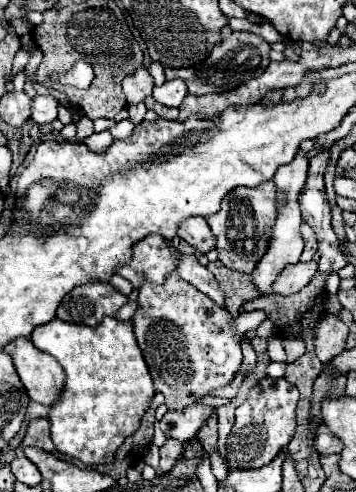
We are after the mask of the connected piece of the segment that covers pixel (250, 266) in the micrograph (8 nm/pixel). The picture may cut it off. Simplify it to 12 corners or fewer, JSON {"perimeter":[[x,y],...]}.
{"perimeter":[[275,183],[207,217],[225,267],[251,273],[273,235]]}

